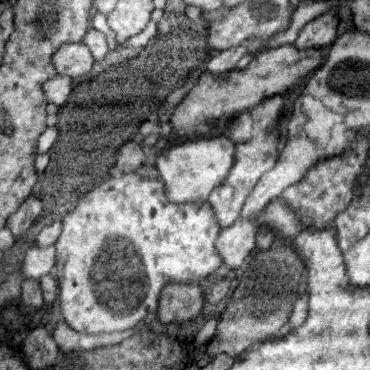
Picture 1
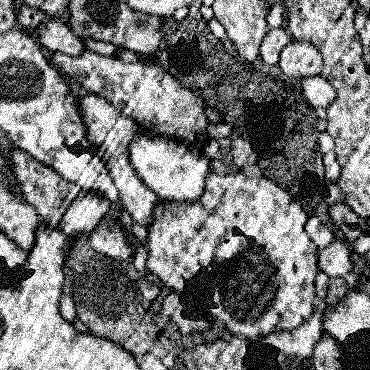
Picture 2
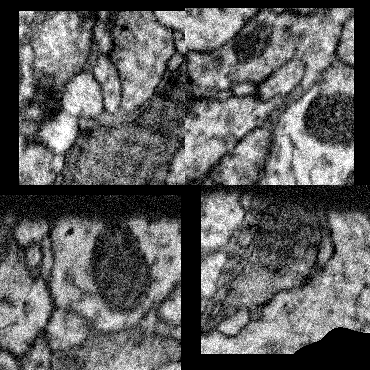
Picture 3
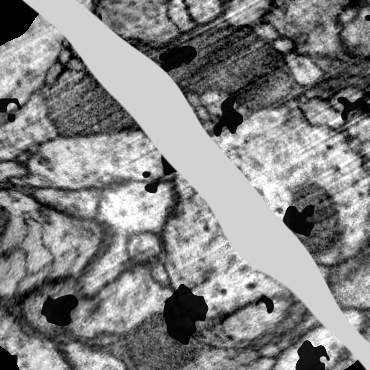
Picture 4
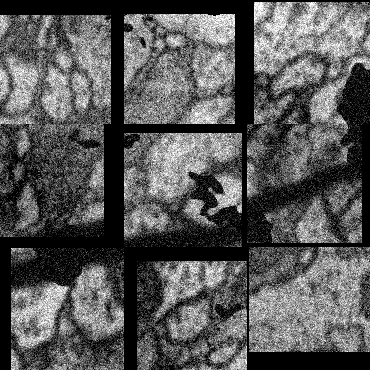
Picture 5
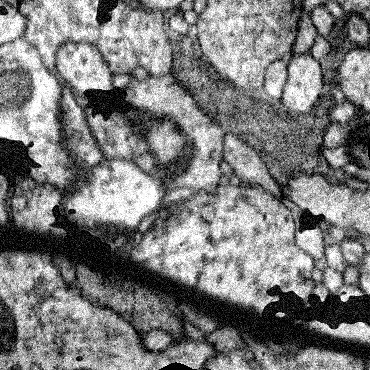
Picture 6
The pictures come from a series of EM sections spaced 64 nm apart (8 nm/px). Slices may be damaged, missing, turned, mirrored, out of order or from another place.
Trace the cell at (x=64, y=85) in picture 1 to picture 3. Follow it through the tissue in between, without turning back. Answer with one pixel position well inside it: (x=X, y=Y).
(x=59, y=133)

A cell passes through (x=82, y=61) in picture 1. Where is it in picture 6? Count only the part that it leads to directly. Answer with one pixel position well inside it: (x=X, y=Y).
(x=304, y=89)

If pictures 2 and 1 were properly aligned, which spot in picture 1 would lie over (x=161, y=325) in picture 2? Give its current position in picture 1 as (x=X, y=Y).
(x=208, y=325)

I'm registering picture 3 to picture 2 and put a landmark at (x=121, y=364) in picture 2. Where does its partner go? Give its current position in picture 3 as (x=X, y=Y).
(x=267, y=322)

